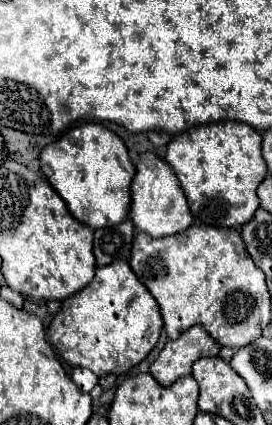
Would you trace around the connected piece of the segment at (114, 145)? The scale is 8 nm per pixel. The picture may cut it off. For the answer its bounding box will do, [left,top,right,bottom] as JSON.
[41,123,135,229]

